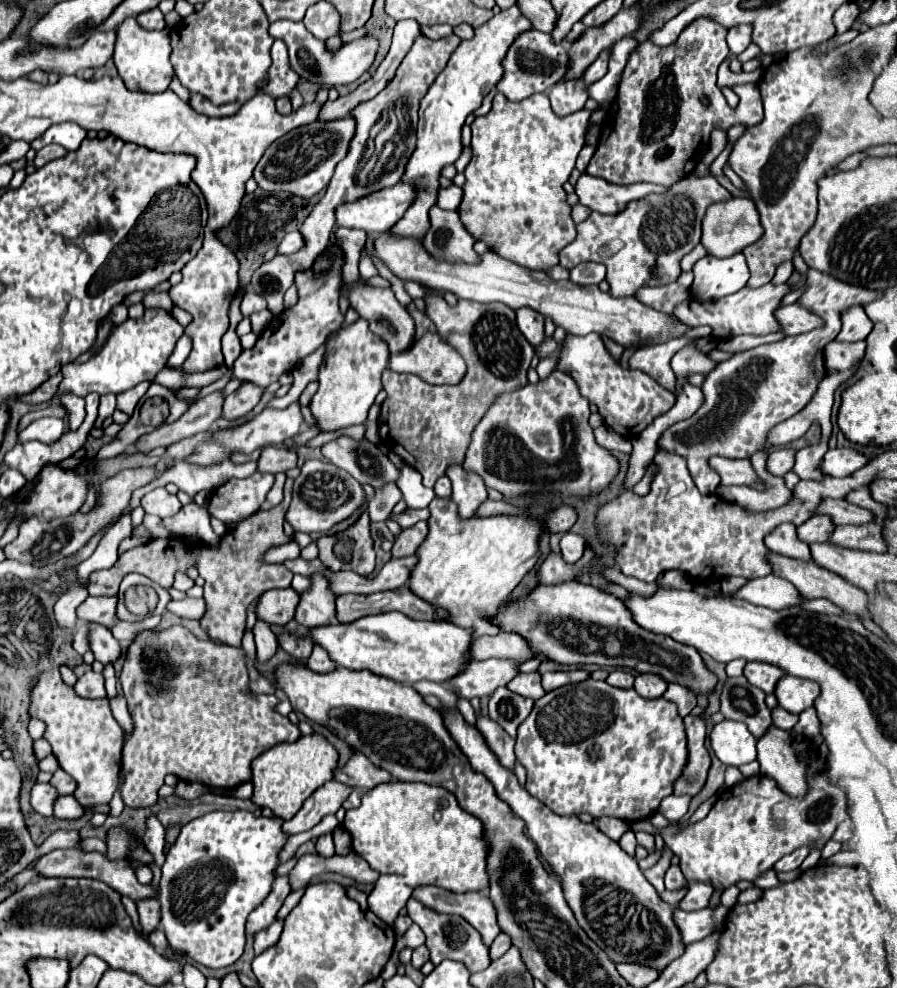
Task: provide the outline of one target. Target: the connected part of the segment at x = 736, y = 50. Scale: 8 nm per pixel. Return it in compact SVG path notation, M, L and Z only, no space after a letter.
M740 24L730 28L728 32L728 46L734 56L744 52L752 44L752 24Z

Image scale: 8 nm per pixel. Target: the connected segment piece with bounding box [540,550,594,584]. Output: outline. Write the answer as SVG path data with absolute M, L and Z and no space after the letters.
M586 550L582 560L576 564L566 564L560 554L550 554L540 566L540 584L560 584L560 582L576 580L576 576L588 570L592 560L594 560L592 550Z

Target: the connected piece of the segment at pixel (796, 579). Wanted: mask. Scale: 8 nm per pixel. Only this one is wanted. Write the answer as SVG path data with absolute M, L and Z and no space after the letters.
M768 552L768 564L772 564L772 574L774 576L780 576L780 578L786 578L788 582L792 582L804 598L808 598L808 600L828 598L836 606L840 606L848 616L870 618L870 614L868 614L868 594L864 590L860 590L858 586L850 584L848 580L844 580L842 576L832 574L830 570L814 564L812 560L804 562L804 560L796 560L796 558L786 558L786 556L776 554L776 552Z

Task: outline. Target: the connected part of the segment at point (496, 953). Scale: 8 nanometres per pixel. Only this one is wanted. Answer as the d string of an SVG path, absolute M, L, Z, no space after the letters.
M500 932L500 934L498 934L498 938L494 940L494 944L490 946L490 956L492 956L492 960L500 958L500 956L510 948L510 946L512 946L510 936L508 936L506 932Z

